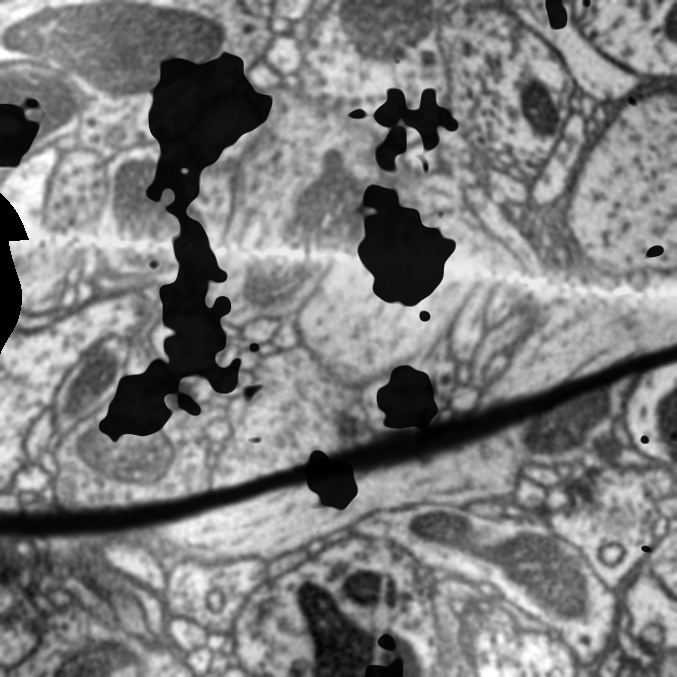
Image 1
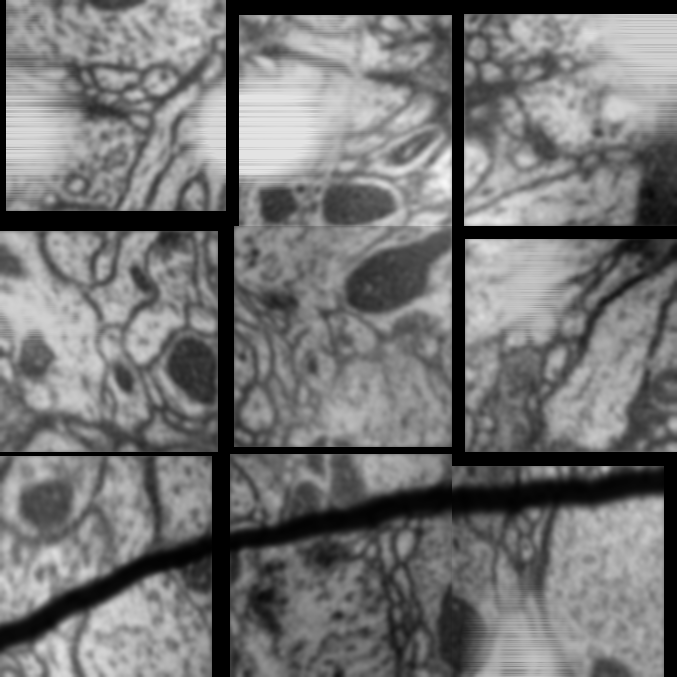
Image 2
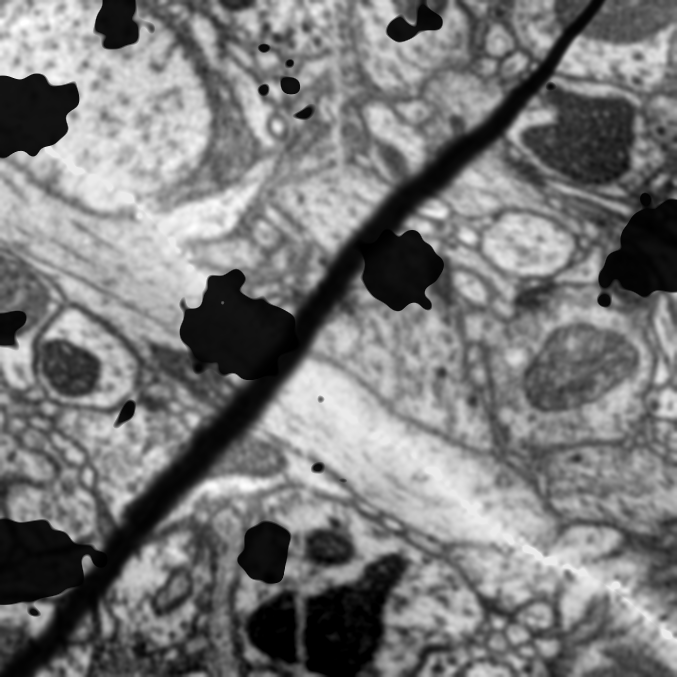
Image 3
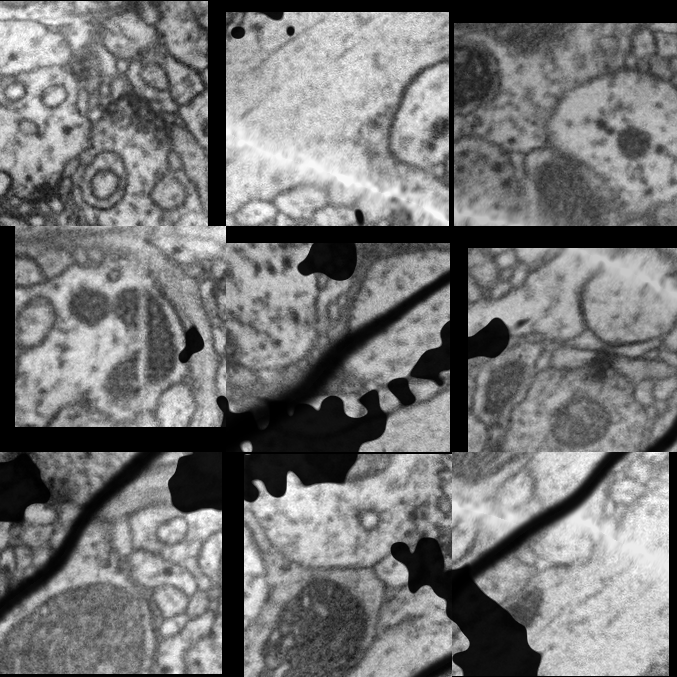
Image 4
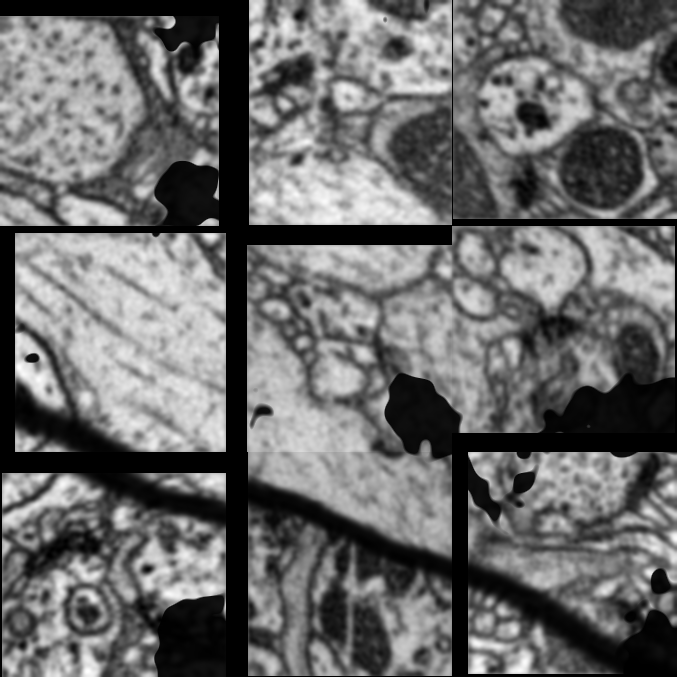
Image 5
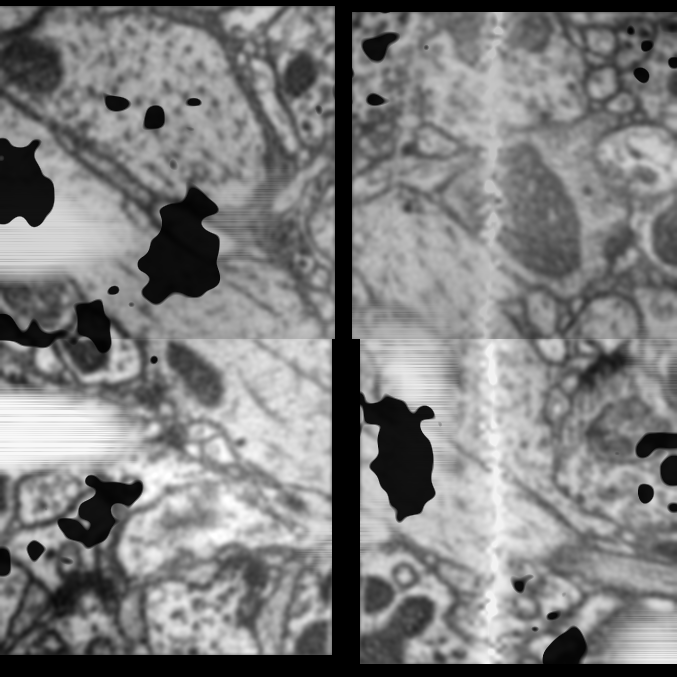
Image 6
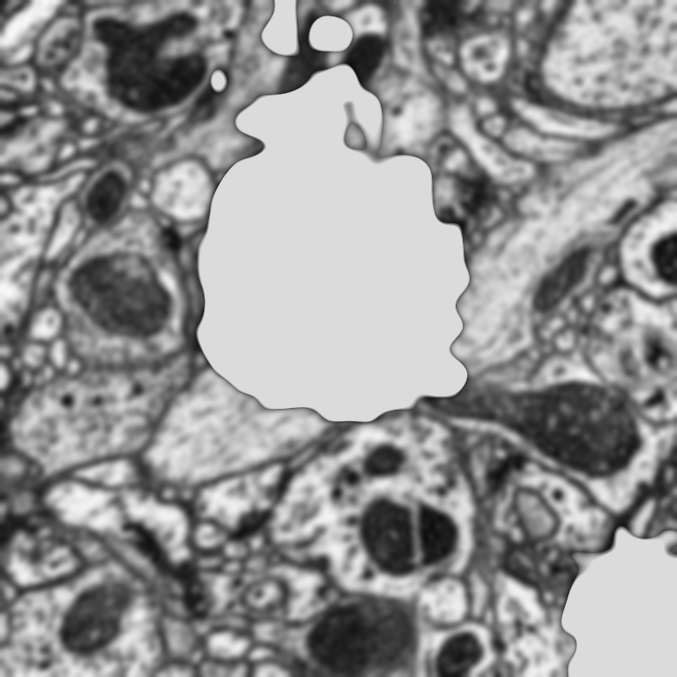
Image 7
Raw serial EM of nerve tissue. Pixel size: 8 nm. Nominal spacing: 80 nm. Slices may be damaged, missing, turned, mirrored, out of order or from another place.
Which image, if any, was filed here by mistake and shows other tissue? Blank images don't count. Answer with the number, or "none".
2

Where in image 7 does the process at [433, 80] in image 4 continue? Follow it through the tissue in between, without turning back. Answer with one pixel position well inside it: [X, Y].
[664, 253]

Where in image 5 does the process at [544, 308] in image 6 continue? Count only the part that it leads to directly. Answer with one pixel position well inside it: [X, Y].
[475, 254]

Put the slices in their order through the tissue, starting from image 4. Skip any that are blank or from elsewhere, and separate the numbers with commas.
4, 5, 6, 1, 3, 7

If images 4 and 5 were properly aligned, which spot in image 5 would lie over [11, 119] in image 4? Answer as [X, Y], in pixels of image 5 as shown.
[217, 557]

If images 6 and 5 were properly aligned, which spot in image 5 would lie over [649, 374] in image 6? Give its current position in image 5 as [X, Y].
[594, 330]

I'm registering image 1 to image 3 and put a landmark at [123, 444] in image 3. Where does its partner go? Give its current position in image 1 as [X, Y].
[636, 498]

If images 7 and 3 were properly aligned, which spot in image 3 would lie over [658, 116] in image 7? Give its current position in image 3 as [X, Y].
[102, 211]

